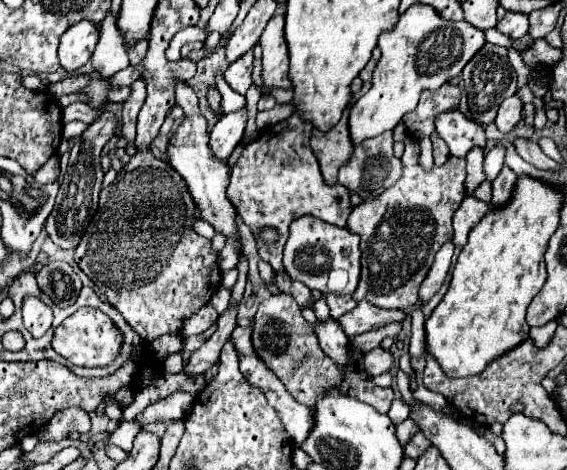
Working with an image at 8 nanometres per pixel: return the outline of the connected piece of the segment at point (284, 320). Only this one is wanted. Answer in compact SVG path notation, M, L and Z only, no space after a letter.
M283 292L273 294L271 298L267 298L259 304L259 310L255 314L255 326L253 326L253 346L257 350L257 356L265 362L265 366L269 366L277 374L277 378L283 380L289 394L293 394L293 398L297 402L301 402L303 406L313 408L323 398L325 390L335 386L341 392L349 394L351 398L367 402L377 412L387 414L387 410L393 402L393 390L391 388L379 388L377 384L373 384L371 376L363 370L361 358L369 350L377 348L383 342L383 338L387 338L387 336L397 338L401 332L401 324L395 322L395 324L365 332L357 338L351 338L349 340L351 366L345 370L337 370L337 366L333 366L333 362L329 362L329 358L325 358L325 352L319 348L313 326L303 318L301 310L303 308L293 300L293 296L283 294Z

